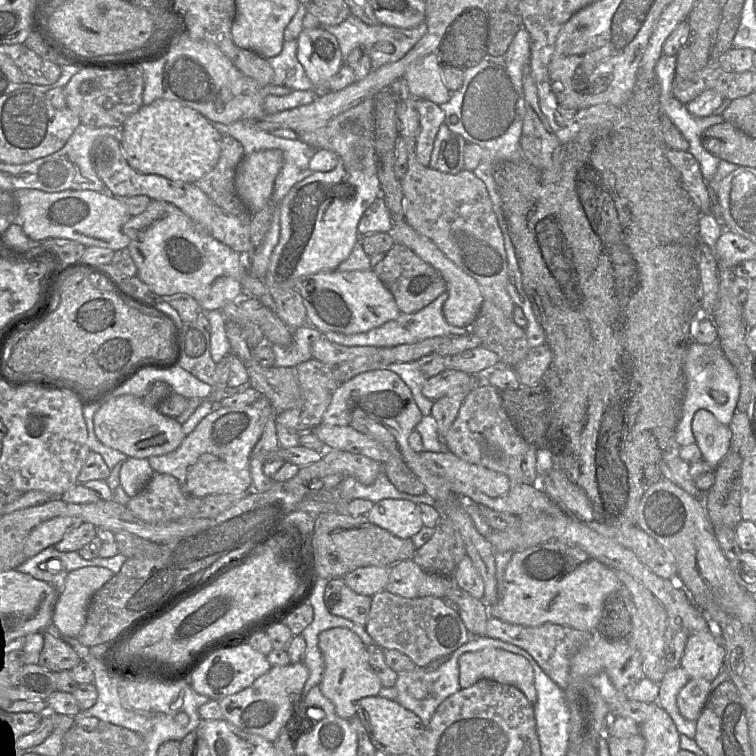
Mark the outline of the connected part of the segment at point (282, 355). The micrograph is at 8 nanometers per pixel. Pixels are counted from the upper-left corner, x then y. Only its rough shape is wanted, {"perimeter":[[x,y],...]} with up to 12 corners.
{"perimeter":[[318,329],[292,330],[293,342],[285,348],[269,343],[273,367],[296,367],[312,357],[313,343],[322,337]]}

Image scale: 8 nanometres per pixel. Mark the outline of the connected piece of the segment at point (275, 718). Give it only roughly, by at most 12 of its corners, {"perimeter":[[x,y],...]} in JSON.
{"perimeter":[[303,662],[272,666],[218,700],[223,718],[274,743],[308,678]]}

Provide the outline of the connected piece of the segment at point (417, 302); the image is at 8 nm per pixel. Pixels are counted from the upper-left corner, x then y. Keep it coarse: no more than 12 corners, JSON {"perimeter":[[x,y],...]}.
{"perimeter":[[400,243],[373,269],[401,313],[446,292],[439,271]]}

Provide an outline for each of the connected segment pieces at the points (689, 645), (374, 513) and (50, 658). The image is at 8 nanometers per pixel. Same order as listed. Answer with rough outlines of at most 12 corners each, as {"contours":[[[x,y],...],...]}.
{"contours":[[[718,635],[687,638],[680,666],[712,683],[725,665]],[[376,502],[370,522],[401,539],[424,526],[418,505]],[[44,631],[37,664],[53,673],[82,660],[63,639]]]}

